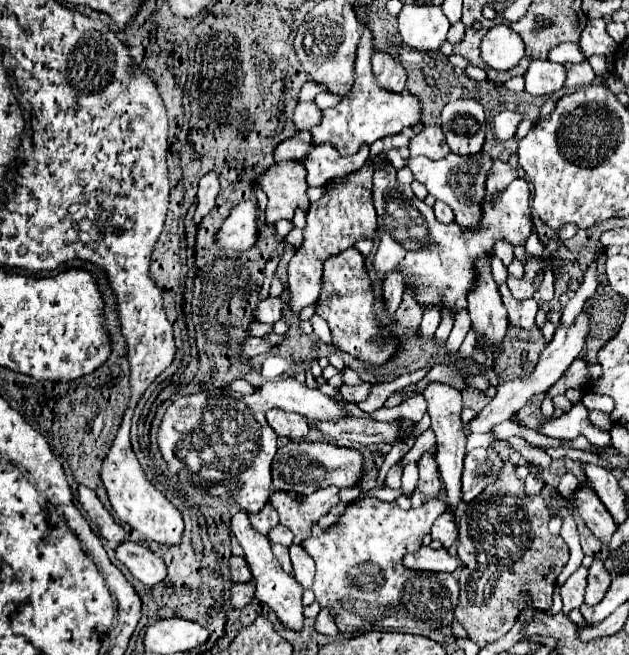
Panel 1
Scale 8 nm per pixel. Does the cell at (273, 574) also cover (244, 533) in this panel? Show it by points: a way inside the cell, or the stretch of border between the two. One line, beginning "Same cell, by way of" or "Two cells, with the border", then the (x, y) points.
Same cell, by way of (254, 557)

